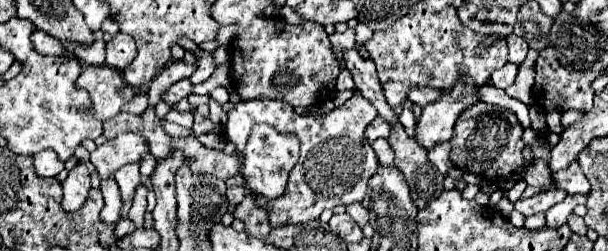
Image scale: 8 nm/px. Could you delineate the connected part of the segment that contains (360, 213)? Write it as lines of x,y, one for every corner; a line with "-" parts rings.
353,203
353,205
349,205
349,207
347,207
347,213
349,213
361,227
369,223
369,211
367,211
361,203

